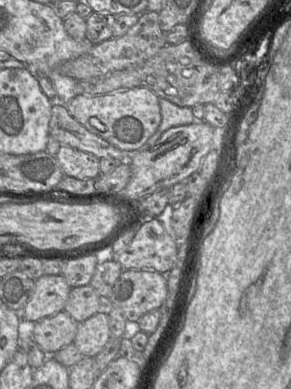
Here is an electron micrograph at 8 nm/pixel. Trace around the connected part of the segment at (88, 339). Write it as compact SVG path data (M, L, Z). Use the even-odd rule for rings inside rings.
M102 309L78 323L74 344L85 357L98 355L111 338L107 311Z

